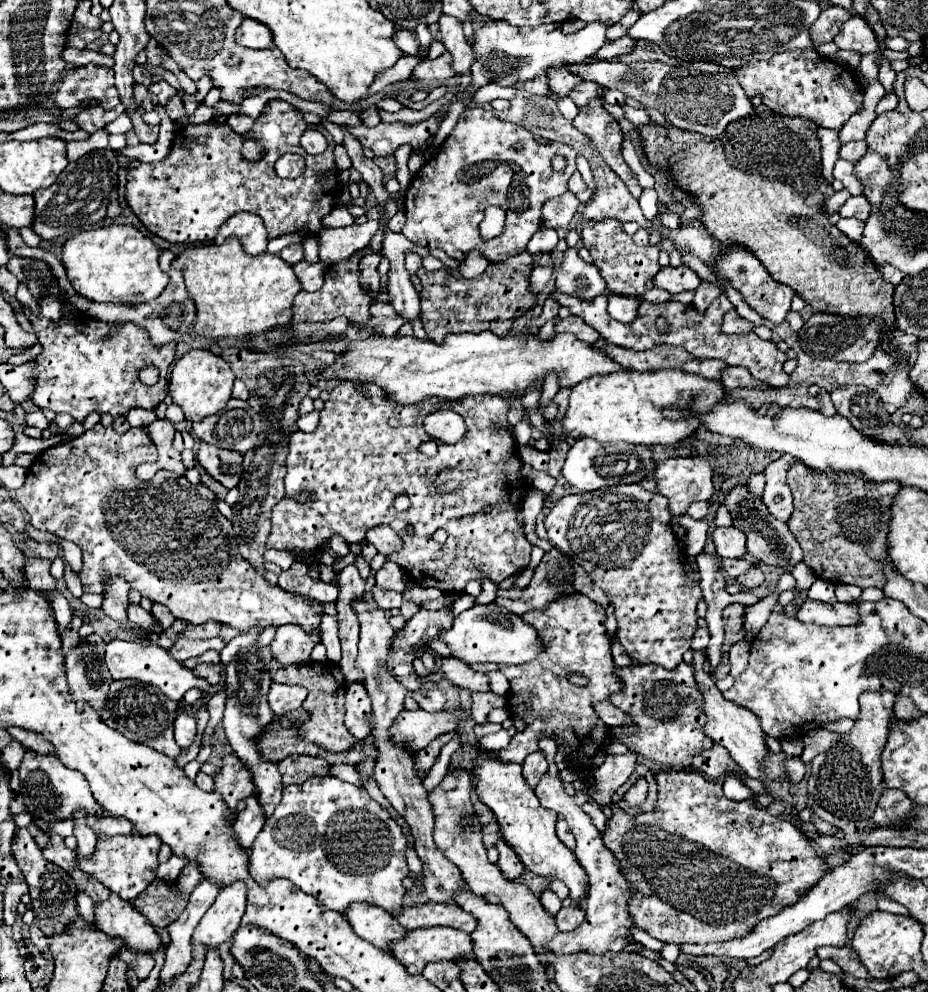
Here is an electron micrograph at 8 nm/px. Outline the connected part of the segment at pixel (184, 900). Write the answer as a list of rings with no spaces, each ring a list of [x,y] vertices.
[[[188,862],[174,886],[164,886],[162,880],[154,880],[136,900],[134,906],[154,928],[166,928],[178,920],[180,912],[184,912],[188,904],[188,896],[192,888],[200,882],[200,866],[196,862]]]

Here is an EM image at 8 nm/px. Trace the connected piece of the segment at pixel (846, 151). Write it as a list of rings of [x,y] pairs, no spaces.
[[[864,140],[848,142],[848,144],[842,144],[842,148],[840,148],[840,158],[848,160],[848,162],[858,162],[864,154],[866,154],[866,142]]]

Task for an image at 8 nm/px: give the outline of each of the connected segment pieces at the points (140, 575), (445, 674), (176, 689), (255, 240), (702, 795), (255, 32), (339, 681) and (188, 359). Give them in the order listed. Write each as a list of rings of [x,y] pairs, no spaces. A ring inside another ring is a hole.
[[[100,422],[92,428],[92,430],[86,430],[82,436],[78,438],[70,438],[70,440],[64,440],[60,442],[58,446],[52,446],[48,450],[44,450],[36,460],[34,464],[28,468],[26,472],[26,482],[20,490],[14,492],[14,498],[20,502],[20,506],[28,512],[30,516],[30,524],[36,528],[36,530],[44,530],[44,532],[52,532],[60,538],[66,538],[70,542],[74,542],[80,550],[82,550],[82,556],[84,556],[84,566],[82,570],[78,572],[82,584],[84,584],[84,592],[92,592],[92,594],[104,594],[108,590],[108,584],[106,584],[106,576],[108,578],[114,578],[114,576],[120,576],[124,578],[128,584],[130,584],[130,590],[136,590],[140,592],[144,598],[156,602],[156,604],[162,604],[166,606],[178,620],[186,620],[190,624],[202,624],[202,622],[208,622],[208,620],[216,620],[216,622],[222,622],[222,624],[228,624],[240,632],[246,632],[250,630],[252,626],[260,626],[260,628],[266,628],[268,624],[272,626],[282,626],[282,624],[300,624],[302,628],[306,630],[318,630],[320,626],[320,616],[324,614],[322,612],[322,606],[320,602],[312,602],[312,600],[306,600],[302,598],[300,594],[292,594],[292,592],[282,592],[282,588],[278,586],[270,586],[264,576],[260,576],[252,566],[250,562],[246,562],[240,554],[238,554],[238,544],[236,544],[236,536],[234,536],[234,530],[232,530],[232,524],[226,516],[220,514],[220,510],[216,508],[216,496],[214,492],[210,492],[206,486],[200,486],[200,484],[190,484],[184,476],[176,476],[174,472],[168,472],[168,470],[158,470],[156,476],[152,480],[138,480],[136,478],[136,466],[142,464],[142,462],[156,462],[158,458],[158,450],[156,450],[156,444],[150,440],[150,436],[142,430],[142,428],[130,428],[128,432],[124,434],[118,434],[114,432],[112,426],[104,428]]]
[[[438,658],[438,672],[434,672],[430,678],[444,678],[464,690],[470,692],[490,692],[488,676],[474,672],[470,666],[460,664],[452,658]]]
[[[112,640],[106,644],[106,656],[104,656],[104,662],[112,674],[114,680],[136,680],[136,682],[146,682],[146,684],[152,684],[152,686],[158,686],[162,690],[164,696],[168,696],[170,700],[174,702],[180,702],[182,696],[190,690],[190,688],[198,688],[202,690],[204,694],[210,692],[210,684],[208,680],[200,678],[194,674],[194,670],[186,668],[182,662],[174,660],[172,654],[160,646],[154,646],[150,642],[126,642],[126,640]]]
[[[238,212],[236,216],[232,216],[228,220],[228,224],[224,224],[224,228],[220,228],[218,236],[214,238],[216,244],[222,244],[228,236],[236,236],[244,248],[244,252],[248,252],[250,256],[258,256],[266,252],[266,228],[264,222],[260,220],[260,216],[256,214],[248,214],[248,212]]]
[[[656,772],[656,784],[658,784],[658,804],[656,810],[650,814],[638,814],[636,818],[630,818],[620,806],[612,806],[614,816],[608,820],[606,830],[604,830],[604,844],[608,844],[608,848],[612,848],[612,852],[616,852],[616,858],[620,860],[620,864],[624,864],[624,872],[628,872],[628,880],[630,884],[638,890],[636,900],[632,900],[632,918],[636,920],[636,926],[640,930],[646,930],[652,938],[658,938],[662,942],[674,942],[674,944],[684,944],[684,942],[696,942],[696,944],[708,944],[708,942],[724,942],[724,940],[734,940],[734,938],[742,938],[746,934],[750,934],[756,924],[764,918],[776,916],[782,908],[792,906],[798,902],[798,898],[808,892],[810,888],[814,888],[818,884],[818,880],[830,872],[826,860],[822,856],[816,854],[816,850],[810,846],[808,836],[792,826],[790,822],[778,820],[770,814],[766,814],[764,810],[758,810],[752,806],[752,800],[728,800],[722,792],[722,784],[720,782],[710,782],[706,780],[702,774],[696,772]]]
[[[244,18],[244,22],[236,30],[236,44],[252,50],[266,50],[272,46],[272,32],[266,24]]]
[[[312,662],[312,668],[304,668],[304,676],[308,676],[308,698],[304,700],[304,710],[310,712],[308,724],[302,728],[302,736],[308,736],[310,742],[326,748],[330,752],[348,750],[356,738],[344,726],[344,692],[346,680],[340,672],[340,666],[334,662]]]
[[[190,350],[180,360],[174,362],[170,382],[168,382],[168,394],[174,404],[178,404],[184,410],[184,416],[188,422],[202,420],[204,416],[220,412],[226,402],[230,400],[232,392],[232,370],[230,366],[210,350]]]

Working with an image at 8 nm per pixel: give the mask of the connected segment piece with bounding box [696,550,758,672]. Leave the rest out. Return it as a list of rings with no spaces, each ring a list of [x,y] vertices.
[[[706,550],[696,556],[698,572],[700,572],[700,586],[704,592],[704,602],[708,604],[706,620],[708,620],[708,632],[710,632],[710,644],[708,644],[708,660],[712,664],[712,672],[716,664],[722,658],[722,642],[724,642],[724,626],[722,626],[722,610],[732,602],[748,602],[754,604],[756,596],[746,594],[728,594],[726,592],[726,578],[720,570],[716,554],[708,554]]]

